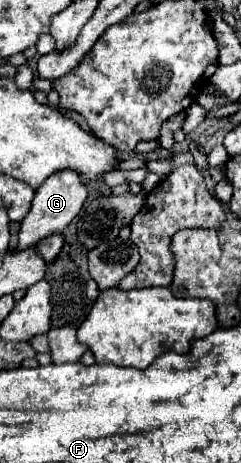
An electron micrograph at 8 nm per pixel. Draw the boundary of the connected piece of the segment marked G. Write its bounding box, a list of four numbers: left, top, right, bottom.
[16,172,88,250]

